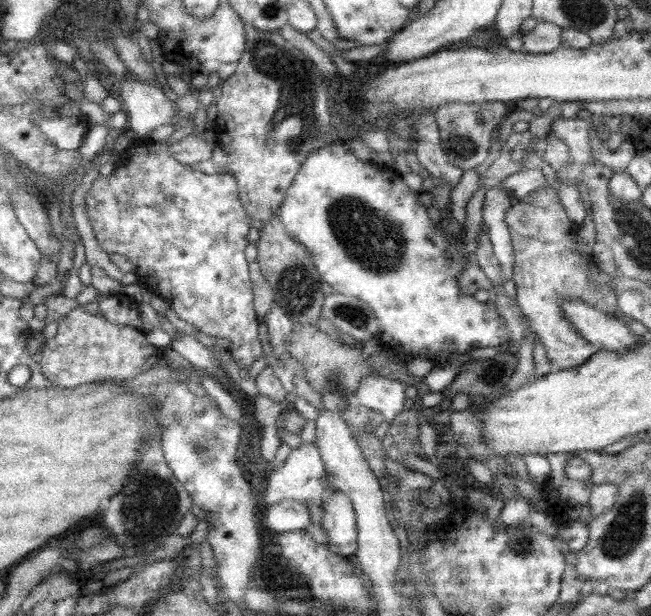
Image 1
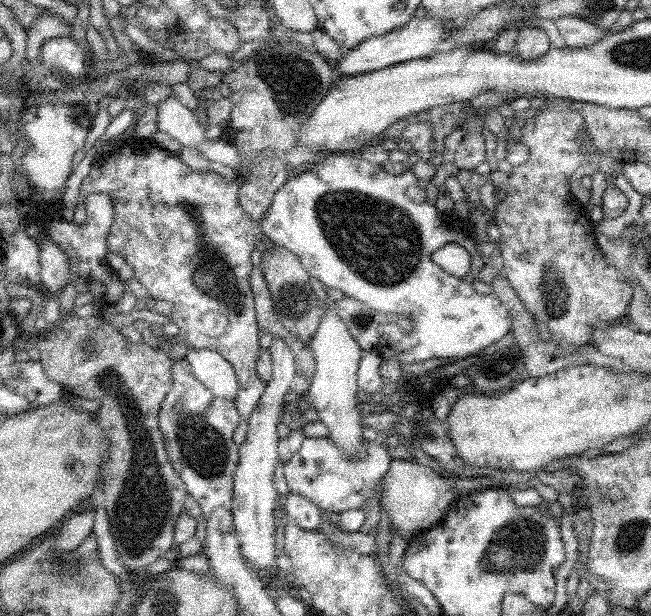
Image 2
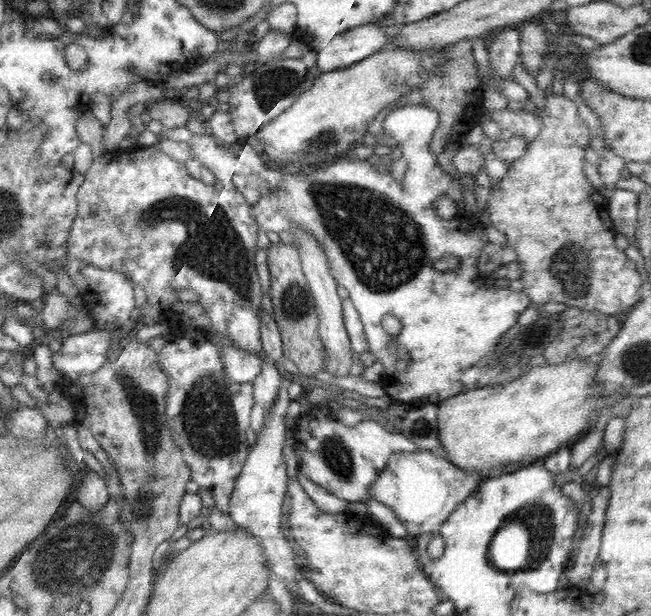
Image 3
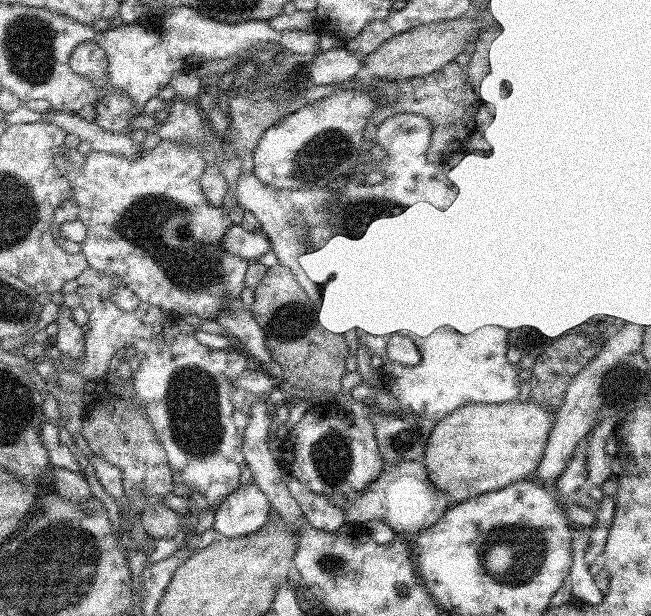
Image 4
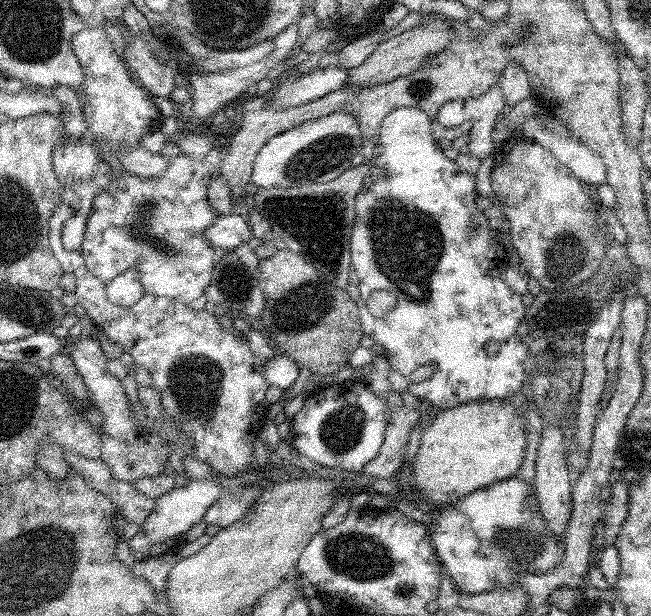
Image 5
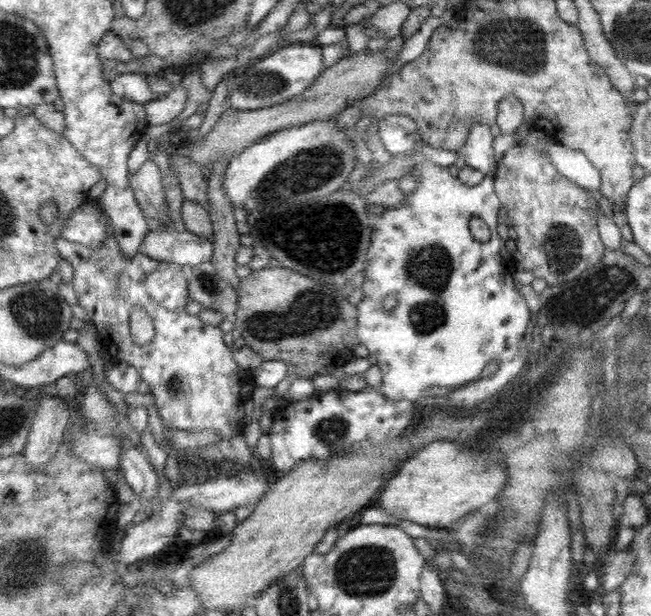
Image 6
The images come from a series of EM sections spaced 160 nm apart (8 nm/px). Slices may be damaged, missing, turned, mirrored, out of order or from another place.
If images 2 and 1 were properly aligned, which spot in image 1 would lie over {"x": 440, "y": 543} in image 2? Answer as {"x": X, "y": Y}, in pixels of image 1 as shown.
{"x": 440, "y": 543}

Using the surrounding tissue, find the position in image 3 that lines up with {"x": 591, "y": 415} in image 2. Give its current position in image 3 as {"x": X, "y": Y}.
{"x": 611, "y": 389}

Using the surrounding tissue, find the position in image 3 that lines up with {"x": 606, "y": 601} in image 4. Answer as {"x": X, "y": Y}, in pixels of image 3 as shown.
{"x": 606, "y": 587}

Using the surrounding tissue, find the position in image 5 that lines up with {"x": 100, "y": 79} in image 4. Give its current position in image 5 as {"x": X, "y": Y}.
{"x": 101, "y": 67}

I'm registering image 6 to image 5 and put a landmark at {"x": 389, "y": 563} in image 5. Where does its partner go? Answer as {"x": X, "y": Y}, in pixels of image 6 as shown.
{"x": 380, "y": 577}

